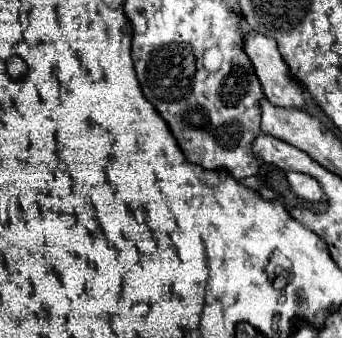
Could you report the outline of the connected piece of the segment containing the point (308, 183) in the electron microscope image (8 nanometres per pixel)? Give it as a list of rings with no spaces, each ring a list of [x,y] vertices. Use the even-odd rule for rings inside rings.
[[[289,172],[287,180],[295,192],[297,198],[307,200],[307,202],[317,202],[323,196],[323,188],[319,186],[319,182],[309,176],[309,174],[301,174],[301,172]]]

